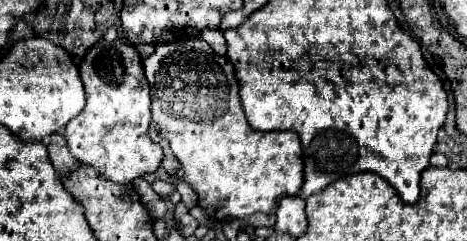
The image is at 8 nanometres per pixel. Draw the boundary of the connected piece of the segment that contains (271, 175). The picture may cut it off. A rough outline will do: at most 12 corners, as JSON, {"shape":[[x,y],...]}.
{"shape":[[195,39],[143,59],[177,179],[209,217],[299,193],[291,131],[247,123],[233,63]]}

